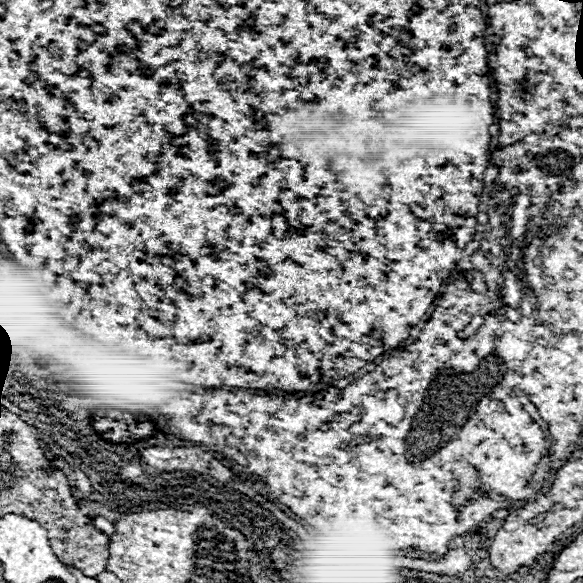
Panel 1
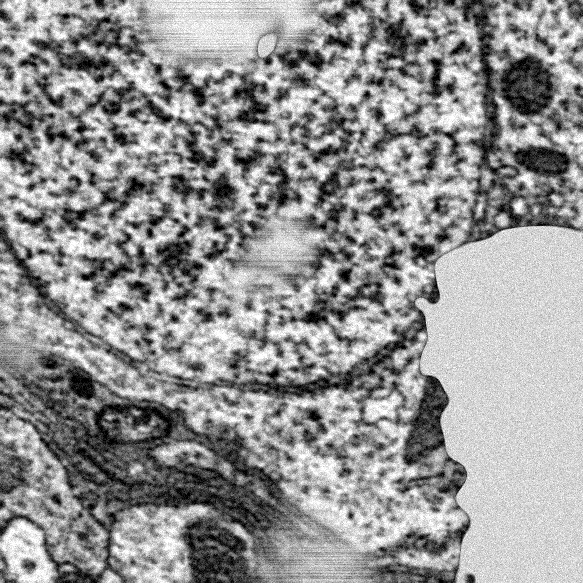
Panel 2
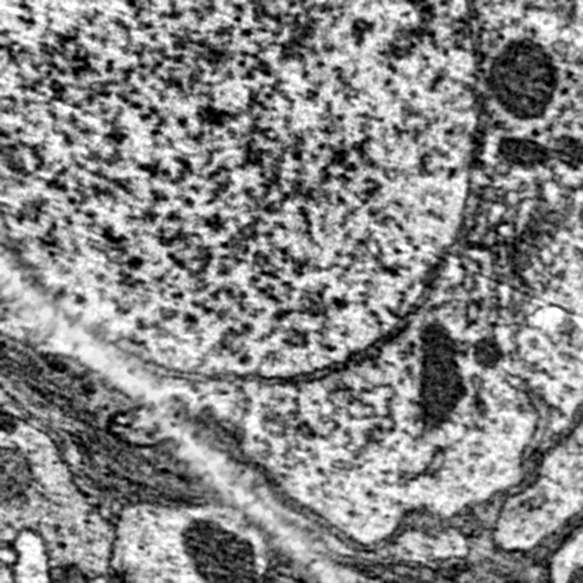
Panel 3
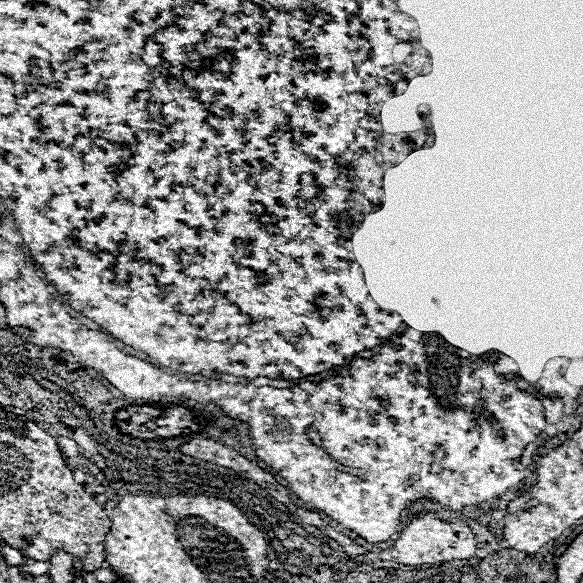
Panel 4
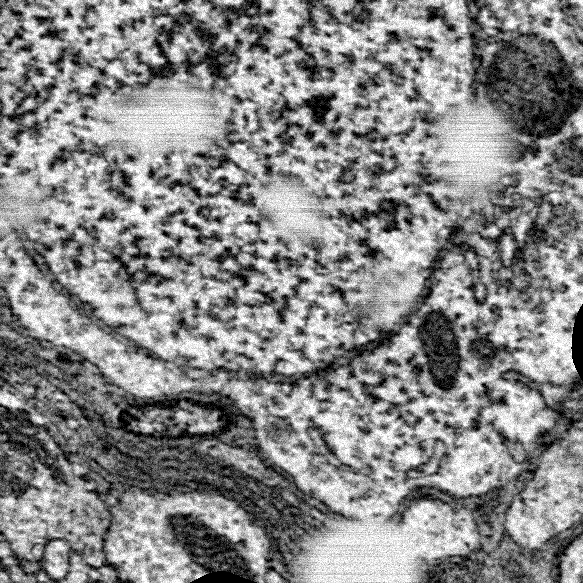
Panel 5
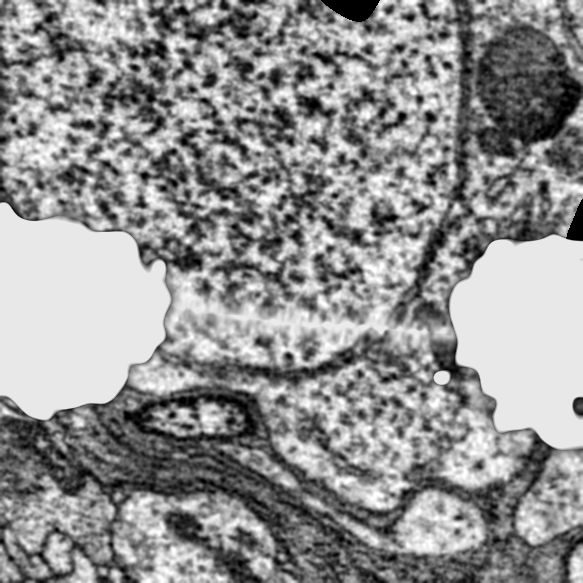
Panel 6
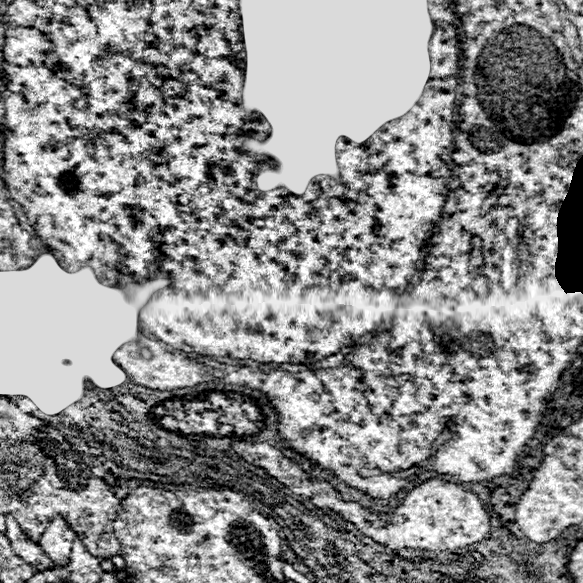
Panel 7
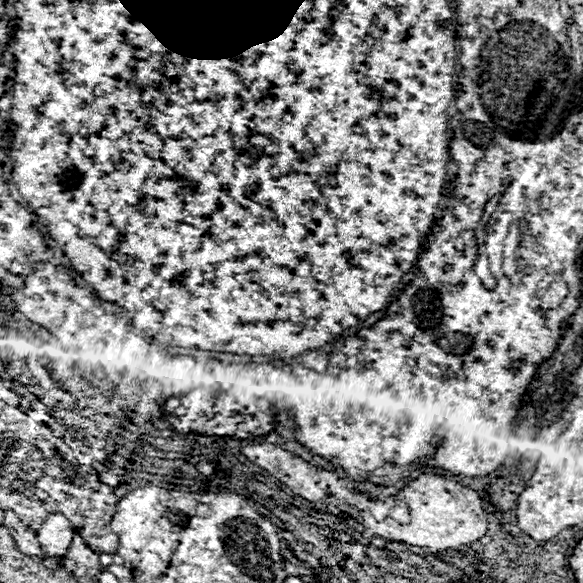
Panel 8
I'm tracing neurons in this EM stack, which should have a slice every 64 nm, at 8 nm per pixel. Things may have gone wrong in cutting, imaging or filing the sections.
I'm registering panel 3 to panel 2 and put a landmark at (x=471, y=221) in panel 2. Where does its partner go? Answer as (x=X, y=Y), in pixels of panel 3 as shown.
(x=466, y=216)

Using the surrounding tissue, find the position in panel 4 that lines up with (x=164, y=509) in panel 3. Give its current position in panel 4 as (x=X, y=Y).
(x=159, y=504)

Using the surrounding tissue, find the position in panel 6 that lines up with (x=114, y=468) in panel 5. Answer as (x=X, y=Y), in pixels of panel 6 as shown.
(x=120, y=469)

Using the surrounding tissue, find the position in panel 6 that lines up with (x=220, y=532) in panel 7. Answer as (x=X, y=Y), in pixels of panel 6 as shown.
(x=218, y=533)

